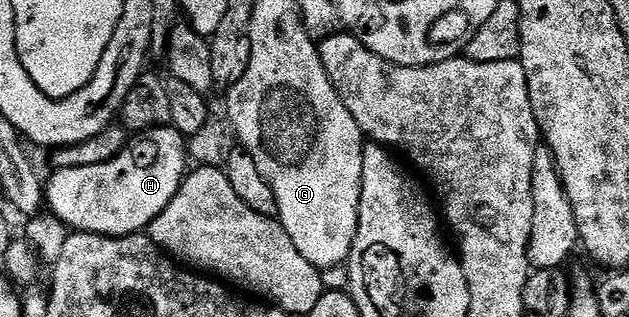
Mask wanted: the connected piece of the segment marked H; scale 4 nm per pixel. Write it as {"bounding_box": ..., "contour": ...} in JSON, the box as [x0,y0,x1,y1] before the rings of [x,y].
{"bounding_box":[45,126,189,235],"contour":[[[172,126],[159,127],[132,138],[127,148],[113,161],[101,165],[85,165],[77,169],[56,170],[55,176],[45,183],[45,203],[72,232],[84,231],[90,235],[137,235],[150,228],[152,221],[173,201],[185,176],[188,174],[189,156],[185,150],[184,136]]]}

